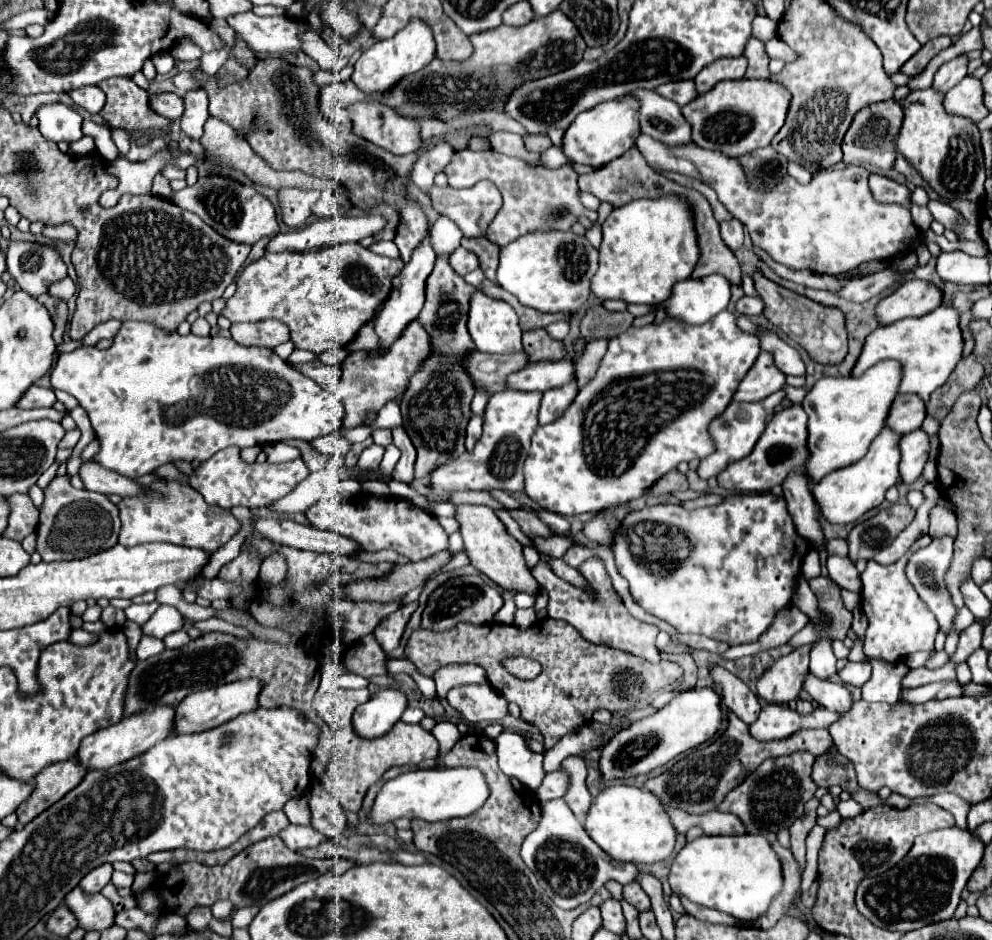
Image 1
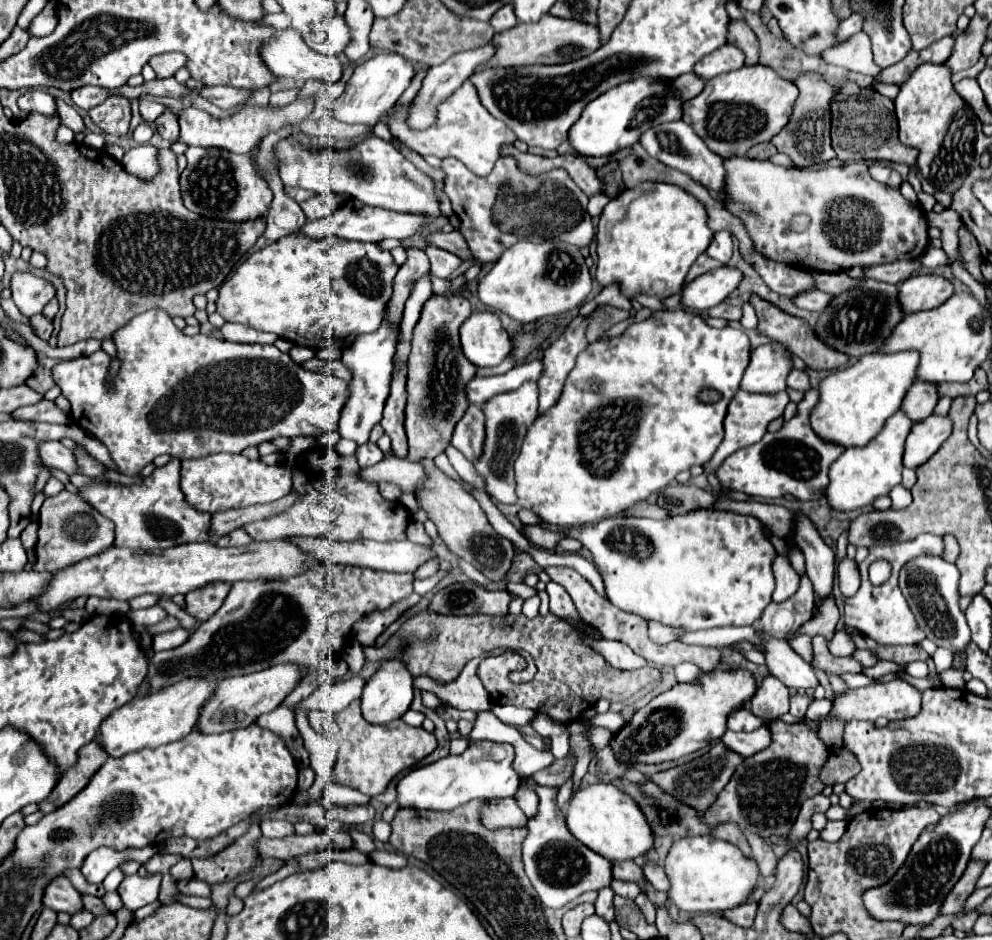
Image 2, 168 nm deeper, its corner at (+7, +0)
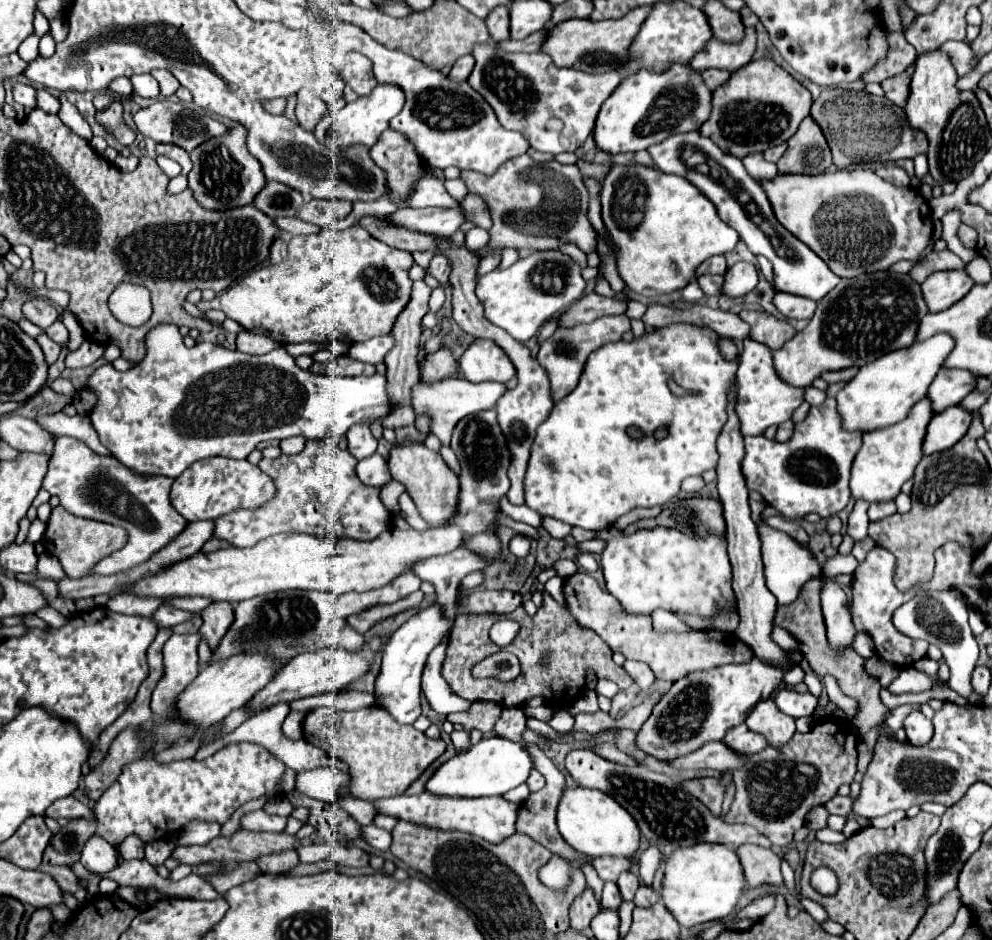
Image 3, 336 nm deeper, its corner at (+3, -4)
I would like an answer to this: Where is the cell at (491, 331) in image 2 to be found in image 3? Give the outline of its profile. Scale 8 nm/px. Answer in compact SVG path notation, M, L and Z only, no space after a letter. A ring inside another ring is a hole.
M476 338L462 354L460 370L462 378L466 378L468 382L492 380L506 384L516 374L508 356L504 356L504 350L492 344L492 340L480 340L480 338Z

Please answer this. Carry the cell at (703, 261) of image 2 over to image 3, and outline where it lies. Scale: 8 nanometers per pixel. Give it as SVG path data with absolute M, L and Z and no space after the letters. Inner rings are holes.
M700 276L698 284L700 284L700 288L704 290L706 296L720 296L724 278L722 276Z

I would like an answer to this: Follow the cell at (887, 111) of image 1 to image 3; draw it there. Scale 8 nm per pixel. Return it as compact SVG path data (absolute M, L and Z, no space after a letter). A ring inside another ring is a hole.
M824 88L818 100L814 100L810 116L822 128L836 168L848 168L860 162L892 162L900 158L914 158L928 150L926 134L910 126L900 106L886 98L872 96L866 90Z

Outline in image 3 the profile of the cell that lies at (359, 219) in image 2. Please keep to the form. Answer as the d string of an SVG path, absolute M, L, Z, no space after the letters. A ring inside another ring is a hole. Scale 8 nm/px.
M460 206L456 208L420 208L420 210L398 210L392 216L388 216L392 222L412 228L424 234L440 234L440 236L452 236L464 222L464 210Z

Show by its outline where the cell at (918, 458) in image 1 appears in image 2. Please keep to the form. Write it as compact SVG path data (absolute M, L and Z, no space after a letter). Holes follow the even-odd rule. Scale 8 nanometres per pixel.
M928 416L922 422L916 422L906 438L906 450L904 450L904 466L906 468L918 468L924 464L950 436L950 420L948 416Z

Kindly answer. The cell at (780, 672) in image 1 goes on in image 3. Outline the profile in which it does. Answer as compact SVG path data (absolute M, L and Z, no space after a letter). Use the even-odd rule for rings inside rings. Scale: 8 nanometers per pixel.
M772 698L762 700L760 704L756 704L756 708L746 718L746 726L752 732L762 734L766 738L768 746L772 746L772 748L786 746L796 732L794 718L784 716L782 712L778 712Z

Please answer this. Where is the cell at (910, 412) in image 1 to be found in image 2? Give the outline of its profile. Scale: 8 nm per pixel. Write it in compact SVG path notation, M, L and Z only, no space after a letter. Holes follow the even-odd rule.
M920 380L920 382L914 382L910 386L910 390L906 392L906 396L900 404L900 410L912 422L920 422L932 414L936 402L938 402L936 386L934 384L922 384L922 380Z

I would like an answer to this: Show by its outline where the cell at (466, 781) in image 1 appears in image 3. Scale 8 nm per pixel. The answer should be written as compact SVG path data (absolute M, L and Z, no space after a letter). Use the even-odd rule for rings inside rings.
M484 736L476 746L472 746L464 754L456 754L448 762L444 762L436 774L428 780L426 790L432 794L442 796L464 796L464 798L478 798L478 796L504 796L508 790L520 786L530 776L534 768L528 750L512 740L500 736Z

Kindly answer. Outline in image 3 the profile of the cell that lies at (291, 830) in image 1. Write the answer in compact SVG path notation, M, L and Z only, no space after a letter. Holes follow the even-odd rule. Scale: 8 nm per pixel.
M254 810L240 818L240 826L256 832L282 832L286 826L286 818L270 816L264 810Z

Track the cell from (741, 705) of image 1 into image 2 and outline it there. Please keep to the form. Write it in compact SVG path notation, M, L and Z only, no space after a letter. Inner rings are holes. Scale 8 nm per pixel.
M740 706L728 714L728 730L734 730L734 732L740 732L740 730L750 732L762 724L764 724L764 720L754 716L746 706Z

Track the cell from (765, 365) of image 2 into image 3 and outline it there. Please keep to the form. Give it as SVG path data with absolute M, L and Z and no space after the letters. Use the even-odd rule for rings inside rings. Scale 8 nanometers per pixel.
M872 272L842 280L828 292L808 322L784 348L774 352L774 364L782 380L810 386L824 372L850 366L866 366L890 350L900 350L916 340L918 324L928 314L920 284L908 274ZM892 346L892 348L890 348Z

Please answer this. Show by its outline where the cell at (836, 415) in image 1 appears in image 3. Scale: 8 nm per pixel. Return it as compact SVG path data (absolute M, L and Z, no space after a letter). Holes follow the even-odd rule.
M940 332L928 340L916 340L908 348L888 352L888 356L880 356L880 360L874 360L872 364L860 368L860 372L836 396L844 428L870 432L904 420L910 408L918 400L926 398L928 386L932 384L938 370L944 366L952 348L954 338L946 332Z

